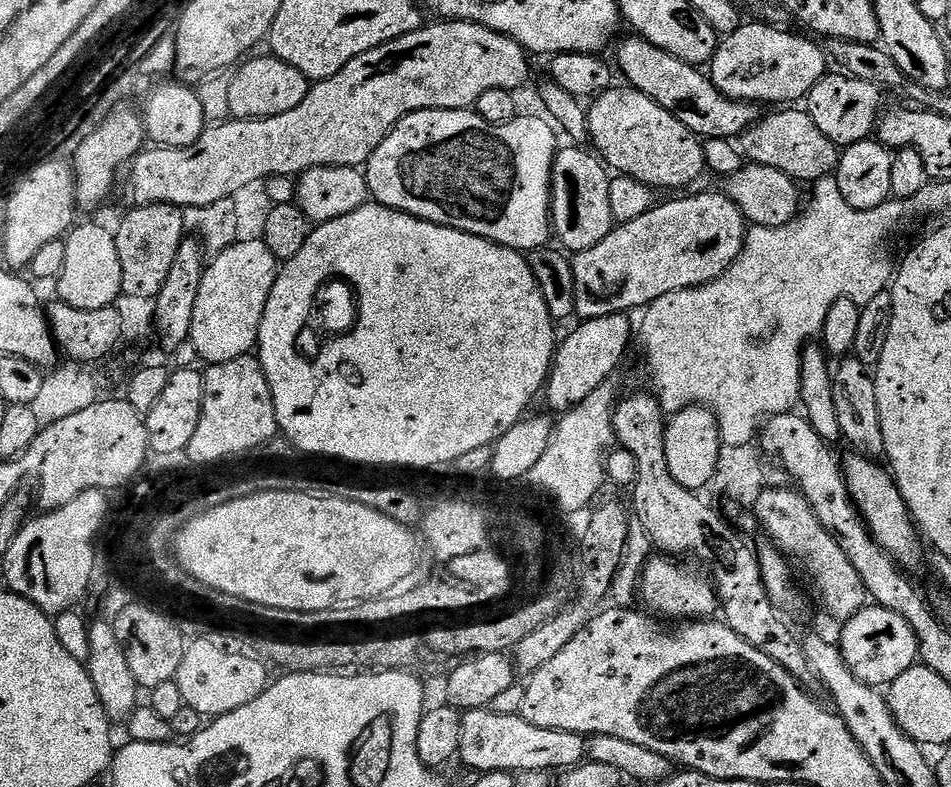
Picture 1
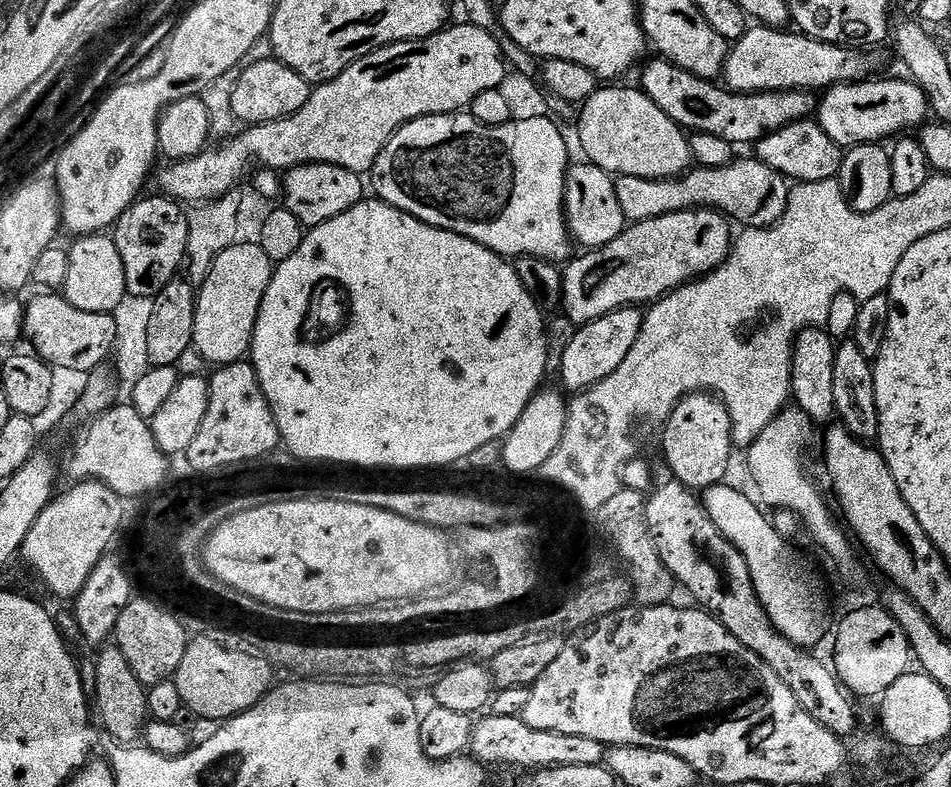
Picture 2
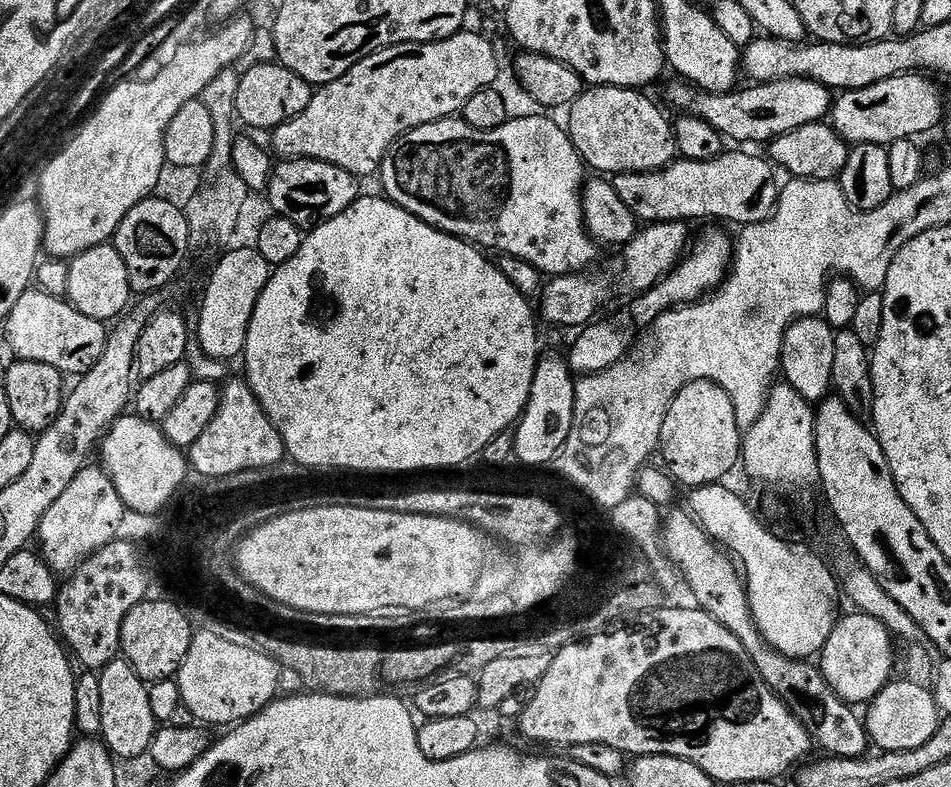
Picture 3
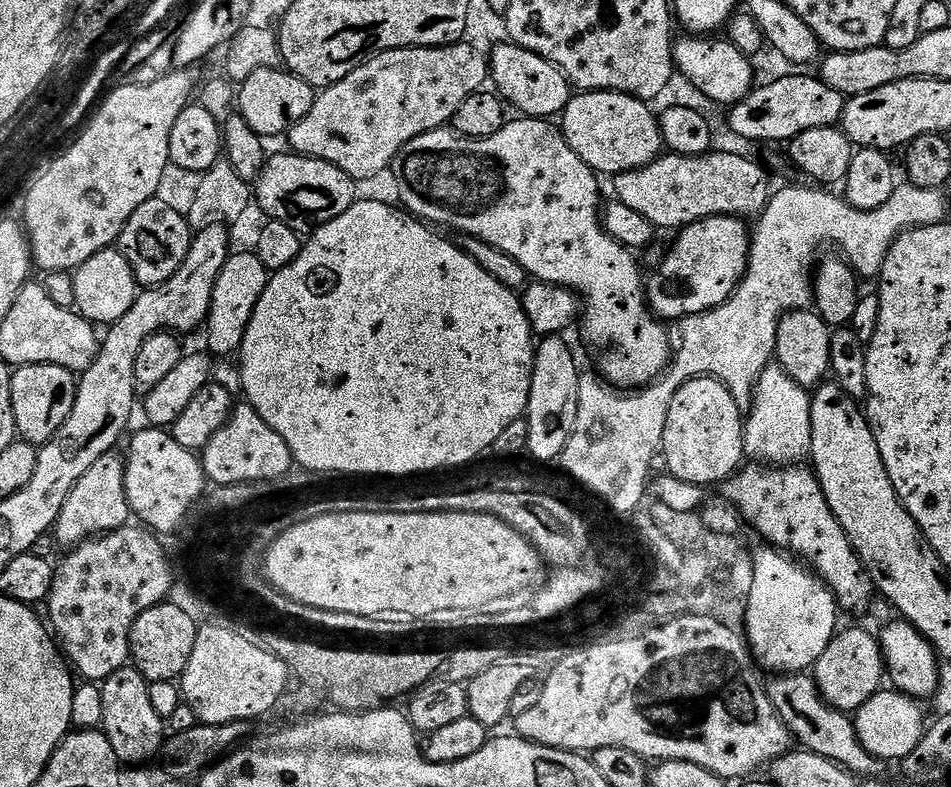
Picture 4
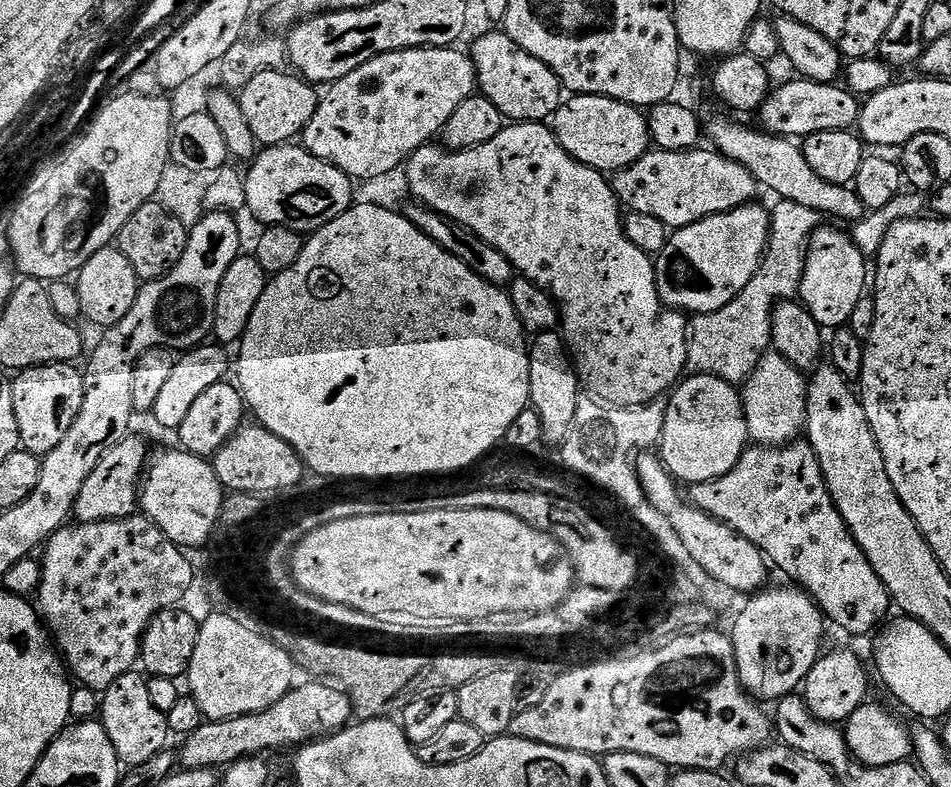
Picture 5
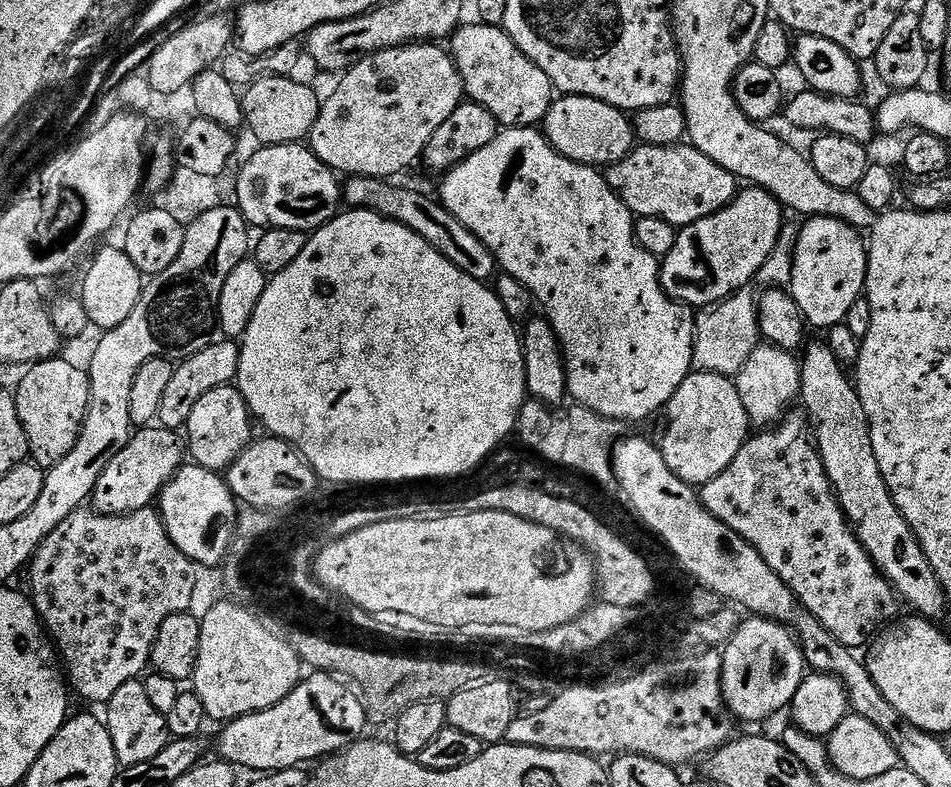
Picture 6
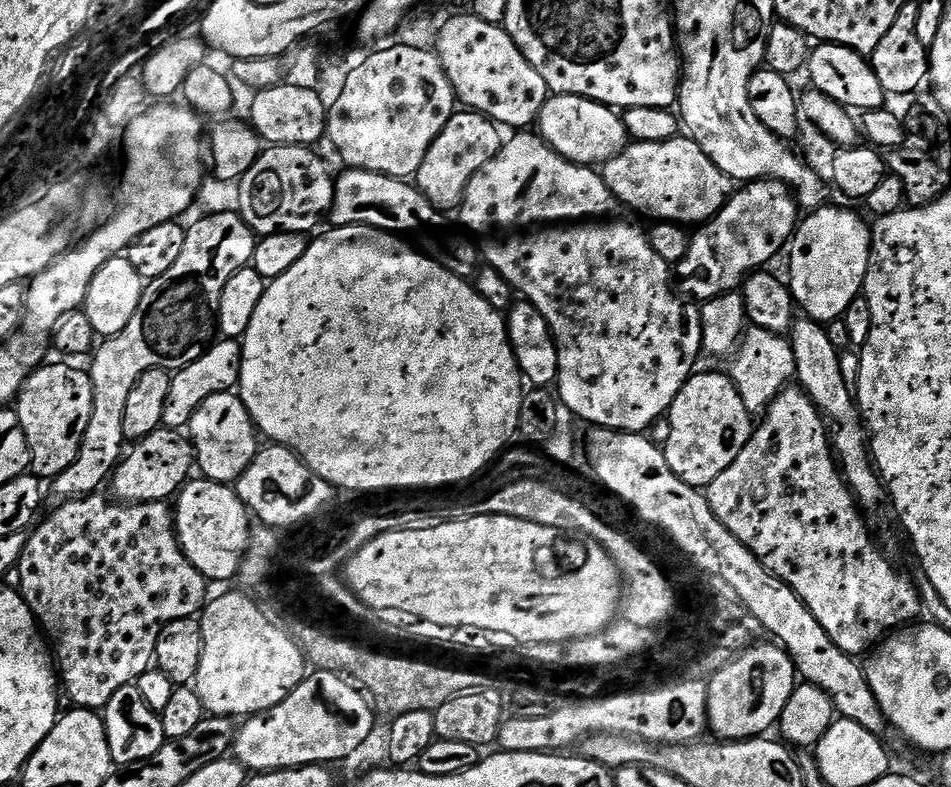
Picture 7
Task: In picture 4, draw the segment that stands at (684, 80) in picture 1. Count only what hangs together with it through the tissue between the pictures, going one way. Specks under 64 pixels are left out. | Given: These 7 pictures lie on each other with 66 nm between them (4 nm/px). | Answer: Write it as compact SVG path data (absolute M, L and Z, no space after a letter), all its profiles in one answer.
M819 75L780 76L769 84L753 87L742 102L731 105L728 124L744 140L781 140L787 142L806 130L834 128L843 121L846 97L826 86Z

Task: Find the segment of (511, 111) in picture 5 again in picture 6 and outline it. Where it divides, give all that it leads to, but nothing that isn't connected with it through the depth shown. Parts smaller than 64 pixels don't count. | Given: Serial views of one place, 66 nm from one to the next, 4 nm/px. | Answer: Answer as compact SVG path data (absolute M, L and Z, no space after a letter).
M465 23L450 37L450 55L464 83L465 97L471 103L486 106L497 125L531 128L543 121L554 99L550 78L518 50L503 27L495 24Z

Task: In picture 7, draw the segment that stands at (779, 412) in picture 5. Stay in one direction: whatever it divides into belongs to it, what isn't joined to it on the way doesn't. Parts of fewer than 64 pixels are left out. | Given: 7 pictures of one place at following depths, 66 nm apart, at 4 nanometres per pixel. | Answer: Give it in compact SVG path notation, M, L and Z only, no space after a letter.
M749 327L741 336L736 351L731 357L732 369L730 375L738 394L742 394L742 403L746 405L746 410L753 414L763 414L778 398L778 394L786 387L789 387L796 380L796 363L794 362L794 350L791 339L787 335L775 336L770 330Z

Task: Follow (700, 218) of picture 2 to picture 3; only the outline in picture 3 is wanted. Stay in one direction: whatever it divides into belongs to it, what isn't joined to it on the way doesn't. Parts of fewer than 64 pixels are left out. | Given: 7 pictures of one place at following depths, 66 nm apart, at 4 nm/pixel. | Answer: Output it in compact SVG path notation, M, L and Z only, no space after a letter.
M670 222L649 224L643 230L637 231L636 237L623 245L621 252L624 253L617 258L616 265L612 268L616 280L612 276L588 276L592 274L587 271L572 272L569 276L549 279L538 297L538 312L543 323L545 320L556 328L580 330L601 315L600 307L615 294L616 288L620 292L632 292L631 294L649 292L684 259L689 251L688 228L687 223Z

